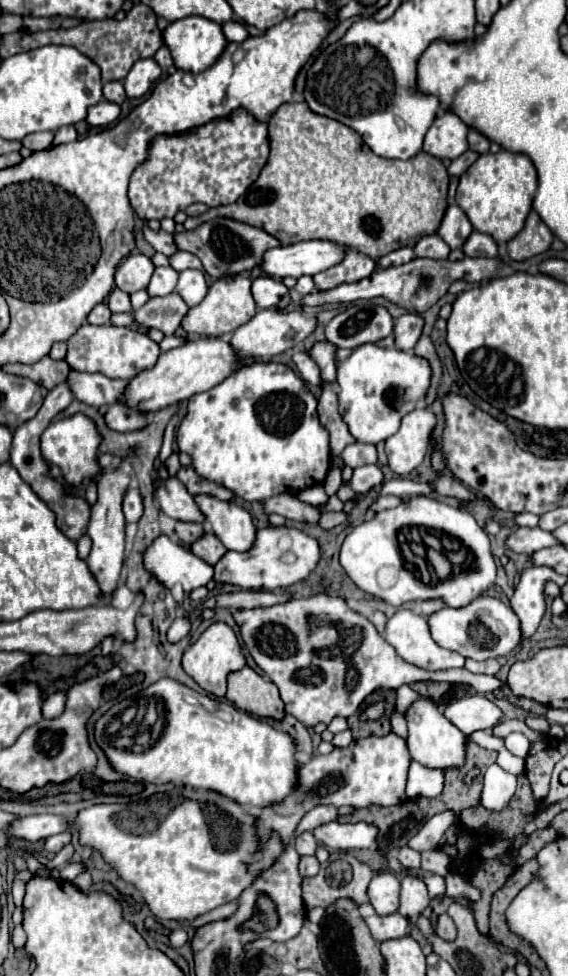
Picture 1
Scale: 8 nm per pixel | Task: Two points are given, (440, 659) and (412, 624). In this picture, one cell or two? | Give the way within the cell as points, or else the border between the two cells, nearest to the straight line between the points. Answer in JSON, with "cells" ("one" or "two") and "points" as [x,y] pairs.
{"cells":"one","points":[[423,642]]}

